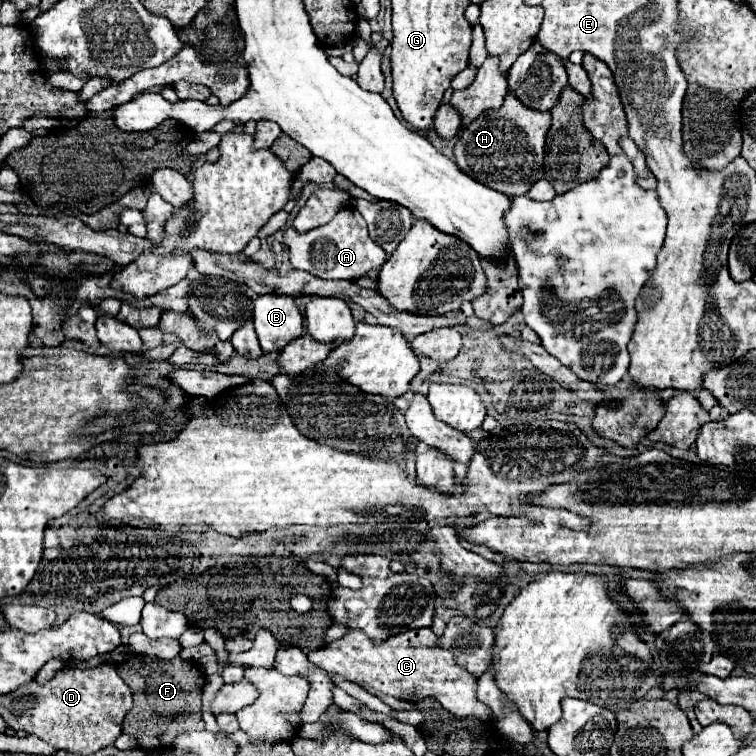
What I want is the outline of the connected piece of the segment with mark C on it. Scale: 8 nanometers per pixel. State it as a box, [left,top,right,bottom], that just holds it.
[309,629,491,721]

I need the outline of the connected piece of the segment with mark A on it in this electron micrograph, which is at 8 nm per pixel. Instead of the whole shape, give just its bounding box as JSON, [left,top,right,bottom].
[283,207,387,279]

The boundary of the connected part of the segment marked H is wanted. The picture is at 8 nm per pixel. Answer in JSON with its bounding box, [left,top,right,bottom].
[453,91,549,195]

